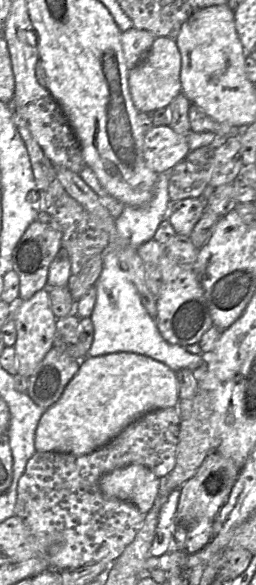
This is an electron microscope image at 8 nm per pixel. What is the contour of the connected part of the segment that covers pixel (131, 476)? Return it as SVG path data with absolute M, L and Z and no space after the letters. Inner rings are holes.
M130 464L101 476L99 488L106 498L135 505L142 514L153 506L160 478L141 464Z

